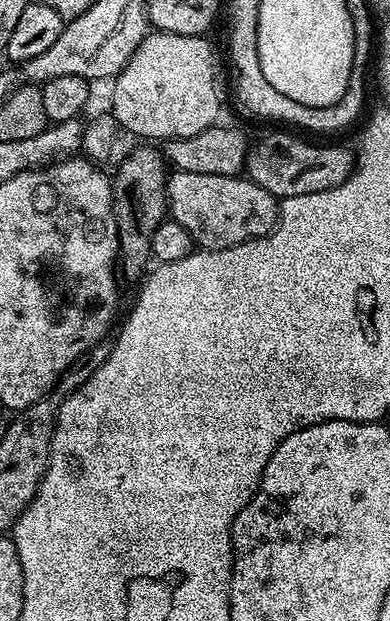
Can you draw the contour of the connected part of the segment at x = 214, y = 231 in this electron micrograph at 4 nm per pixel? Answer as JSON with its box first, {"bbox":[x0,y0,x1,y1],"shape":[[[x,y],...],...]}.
{"bbox":[167,171,278,248],"shape":[[[173,171],[168,176],[167,186],[168,214],[191,233],[198,248],[233,247],[236,243],[268,235],[277,224],[278,196],[267,193],[267,189],[248,177]]]}

